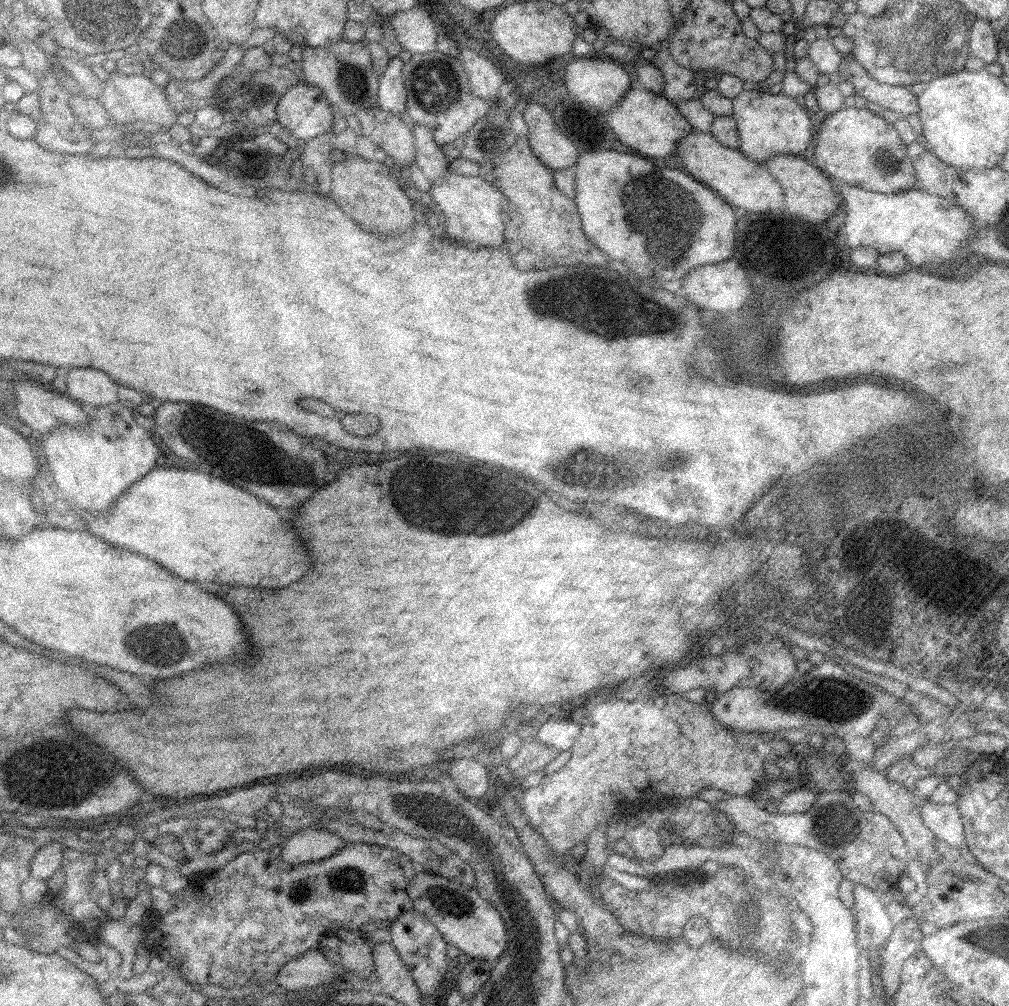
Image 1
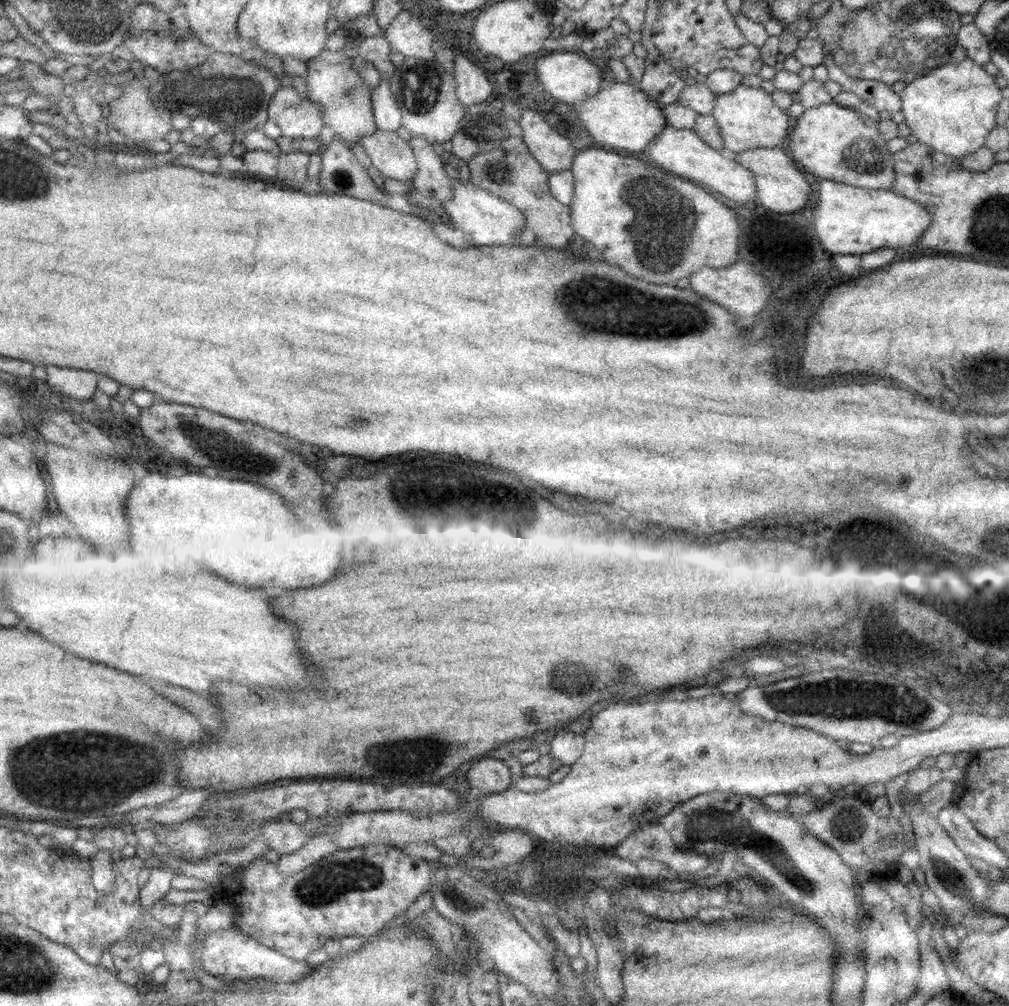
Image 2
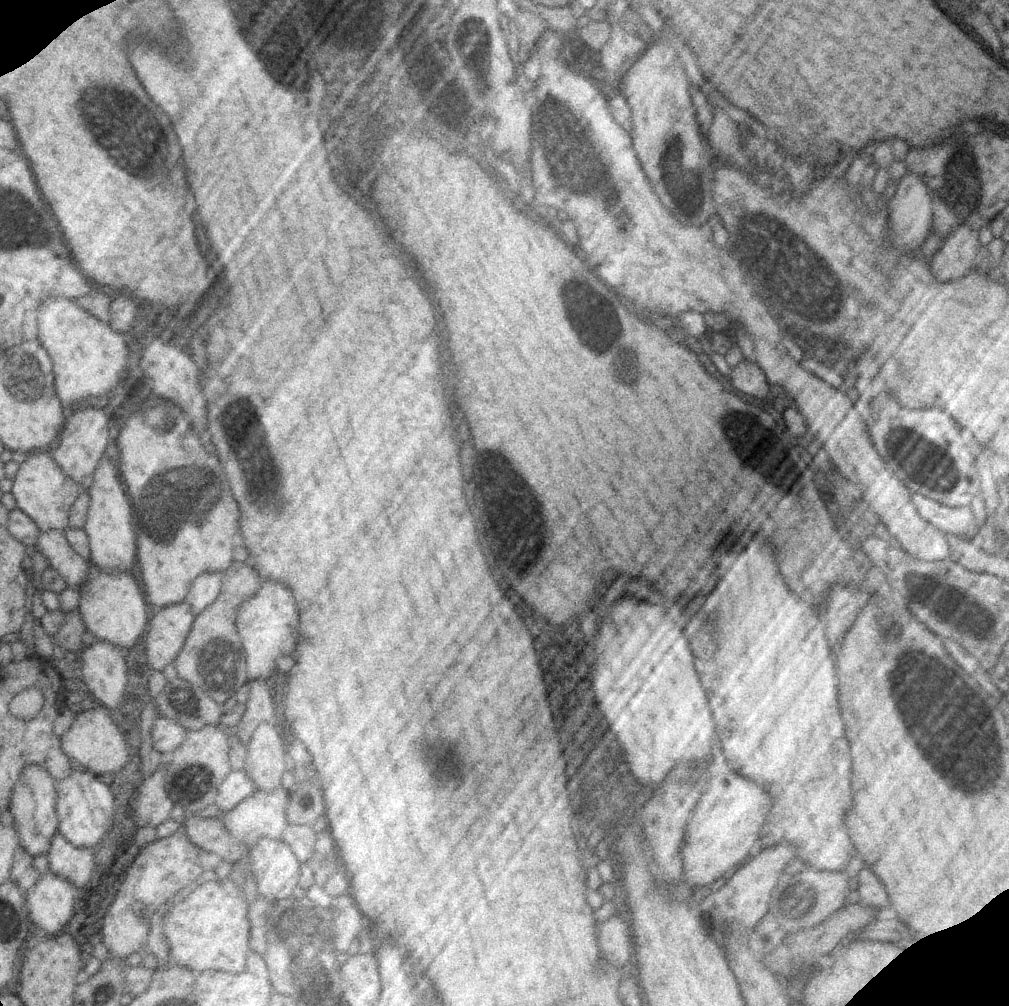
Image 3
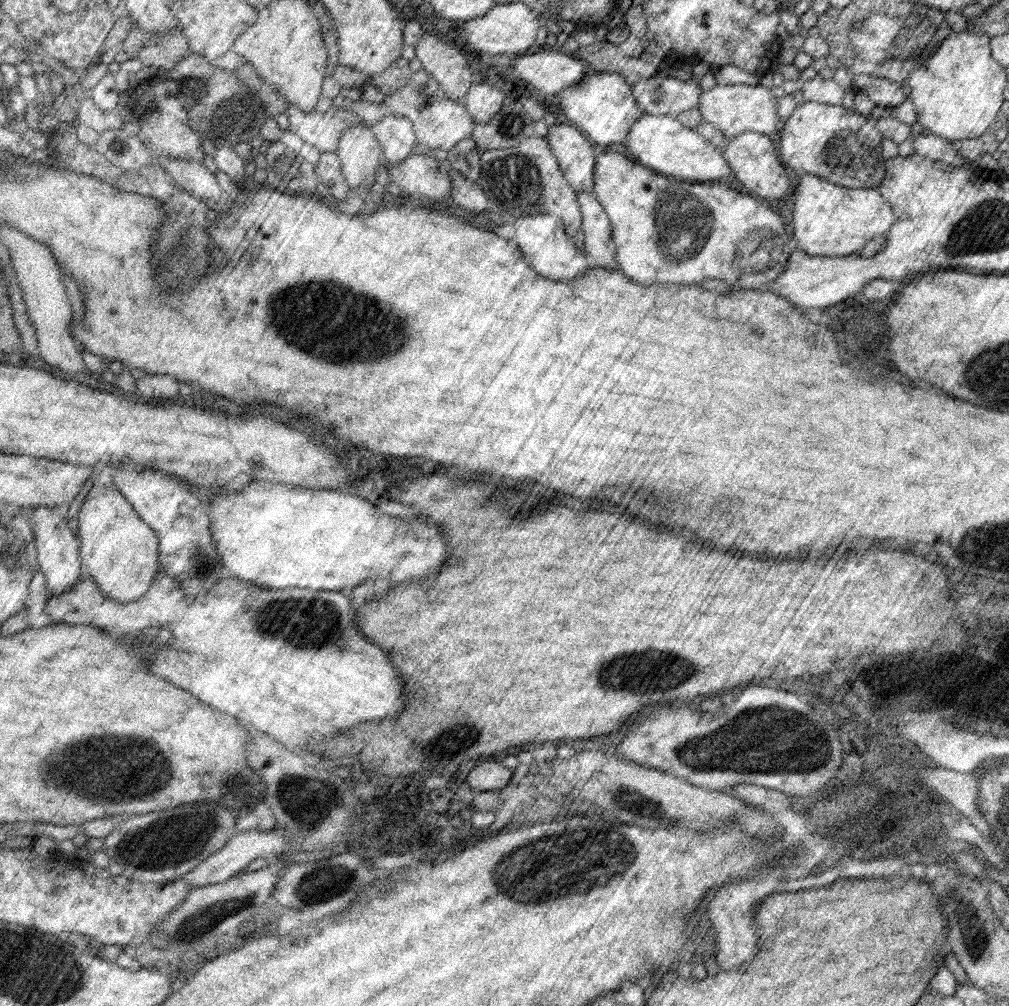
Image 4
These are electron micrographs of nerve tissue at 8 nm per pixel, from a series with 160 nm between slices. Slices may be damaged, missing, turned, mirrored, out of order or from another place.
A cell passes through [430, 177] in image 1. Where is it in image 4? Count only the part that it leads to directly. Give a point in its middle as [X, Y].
[464, 193]

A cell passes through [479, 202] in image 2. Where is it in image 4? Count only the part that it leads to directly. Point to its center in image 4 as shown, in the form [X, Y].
[542, 240]

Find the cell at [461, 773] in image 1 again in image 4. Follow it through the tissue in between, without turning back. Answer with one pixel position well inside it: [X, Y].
[486, 776]

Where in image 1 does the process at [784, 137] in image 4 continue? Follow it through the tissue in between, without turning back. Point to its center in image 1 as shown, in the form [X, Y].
[859, 148]

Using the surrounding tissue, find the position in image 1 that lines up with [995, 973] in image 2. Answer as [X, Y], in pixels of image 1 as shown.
[983, 973]

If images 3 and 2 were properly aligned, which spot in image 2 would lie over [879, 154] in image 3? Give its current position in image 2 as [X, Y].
[622, 1004]

